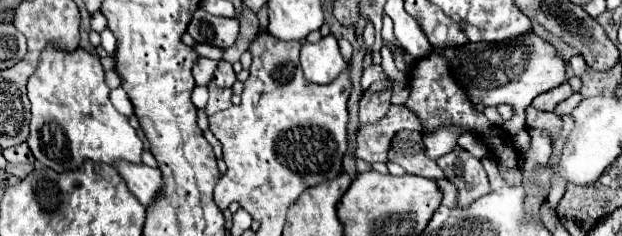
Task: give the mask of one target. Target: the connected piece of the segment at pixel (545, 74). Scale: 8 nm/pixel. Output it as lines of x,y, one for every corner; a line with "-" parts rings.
535,32
517,36
501,44
479,42
479,44
463,44
457,48
445,48
441,54
451,62
451,70
455,78
467,90
473,104
513,106
513,117
503,123
503,129
509,134
515,134
525,128
525,108
533,102
535,96
549,92
551,88
567,82
565,60
559,56
553,44
539,38

